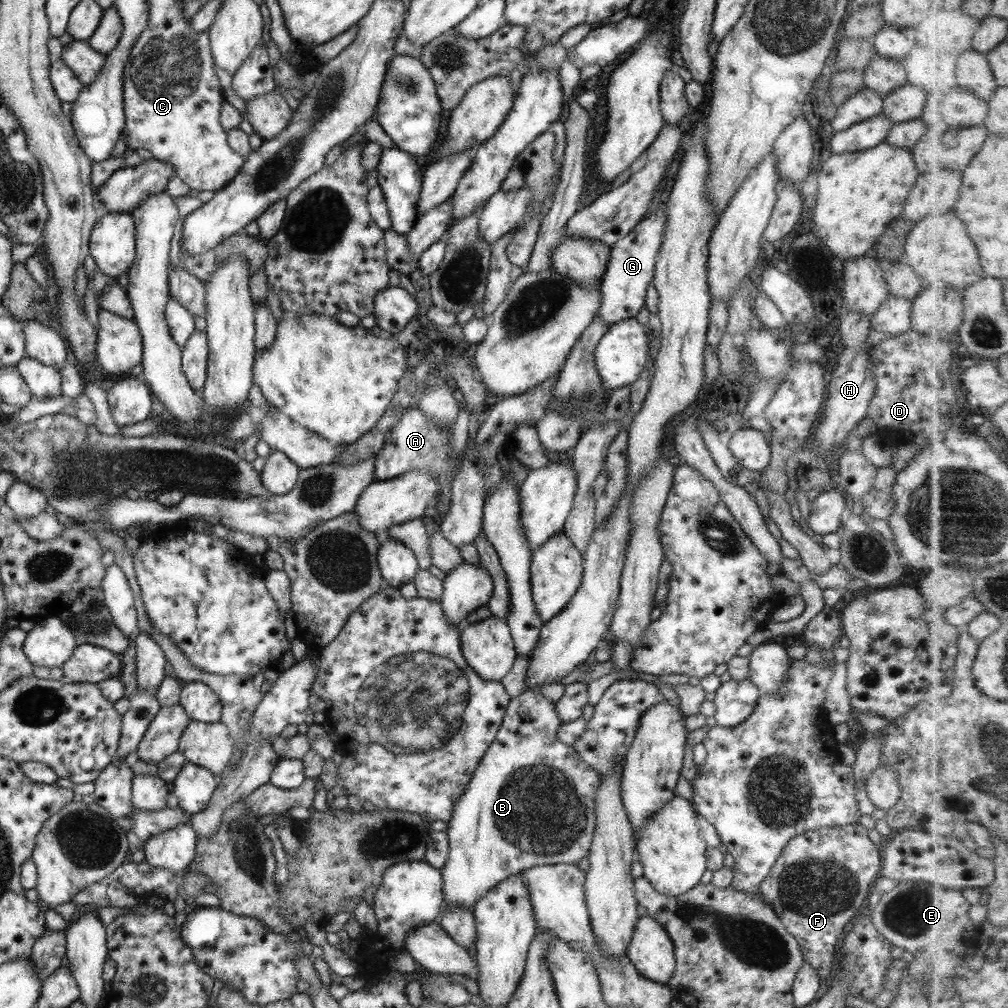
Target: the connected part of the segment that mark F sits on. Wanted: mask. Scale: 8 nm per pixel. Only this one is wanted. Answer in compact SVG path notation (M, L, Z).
M858 822L833 828L817 827L787 841L764 882L759 884L760 898L773 910L781 925L797 942L803 962L809 963L809 967L815 970L819 984L829 978L831 968L837 960L835 953L841 937L863 907L867 894L873 890L880 864L879 847L873 845L867 837L867 829Z

